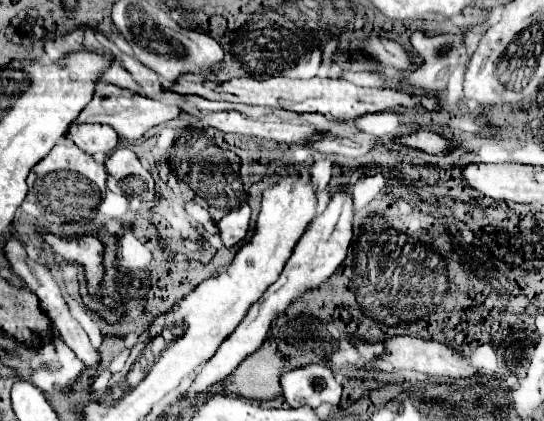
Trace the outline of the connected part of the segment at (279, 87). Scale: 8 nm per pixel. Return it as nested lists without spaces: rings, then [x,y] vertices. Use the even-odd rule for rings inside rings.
[[[193,74],[181,76],[171,90],[179,94],[197,94],[207,100],[229,100],[229,102],[241,102],[241,104],[253,104],[253,106],[275,106],[275,108],[285,108],[293,112],[317,112],[323,116],[331,116],[335,120],[347,120],[355,118],[365,112],[377,112],[377,110],[389,110],[389,108],[399,108],[399,106],[415,106],[423,104],[425,108],[433,110],[437,106],[435,98],[411,98],[409,94],[403,94],[399,90],[389,90],[389,88],[363,88],[347,82],[345,78],[309,78],[309,80],[293,80],[293,78],[233,78],[229,82],[223,82],[217,86],[211,80],[203,80]]]

